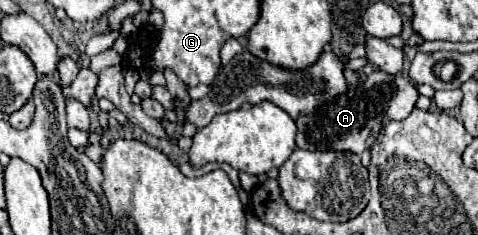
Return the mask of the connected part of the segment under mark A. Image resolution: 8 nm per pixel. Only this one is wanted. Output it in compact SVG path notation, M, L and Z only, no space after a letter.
M375 69L371 75L365 77L361 87L349 87L347 93L335 97L331 103L319 107L313 113L301 113L295 119L295 143L299 149L309 151L351 151L359 155L365 149L371 149L379 131L389 121L405 119L413 111L417 97L419 93L409 79Z

